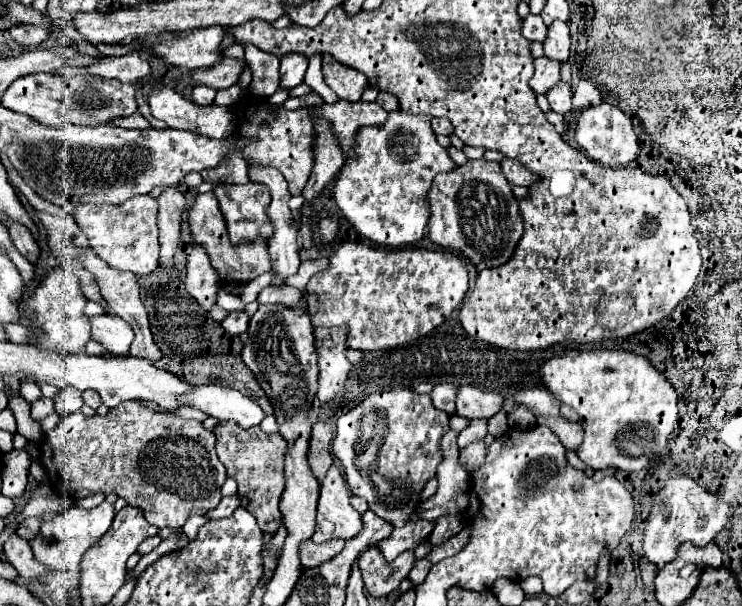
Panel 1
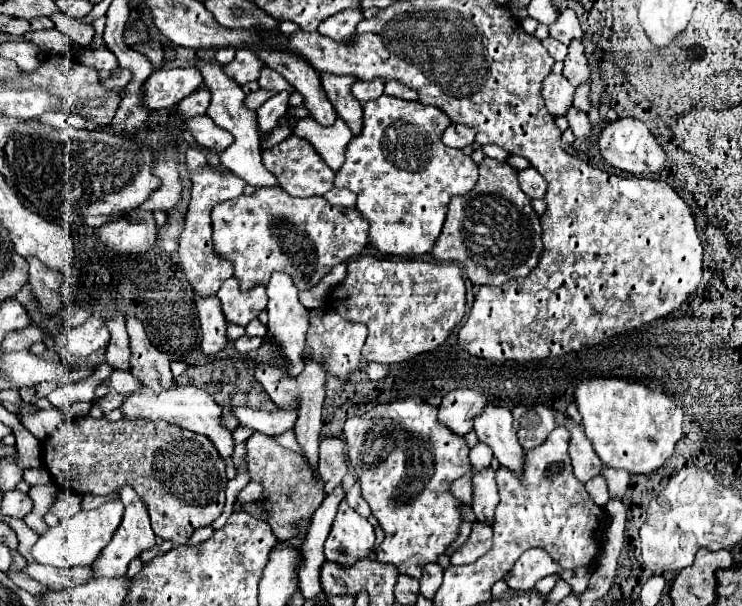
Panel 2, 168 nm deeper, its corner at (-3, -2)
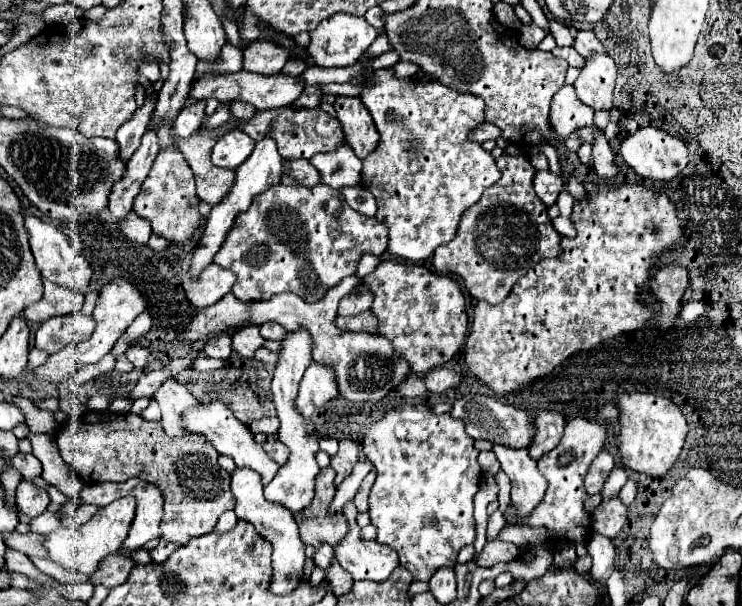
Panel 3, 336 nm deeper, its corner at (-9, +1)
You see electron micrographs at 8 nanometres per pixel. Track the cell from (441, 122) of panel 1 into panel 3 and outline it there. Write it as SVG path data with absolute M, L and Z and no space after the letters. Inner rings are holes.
M483 122L479 124L475 130L469 132L469 138L473 142L485 142L485 140L497 140L501 134L499 134L499 128L493 126L491 122Z

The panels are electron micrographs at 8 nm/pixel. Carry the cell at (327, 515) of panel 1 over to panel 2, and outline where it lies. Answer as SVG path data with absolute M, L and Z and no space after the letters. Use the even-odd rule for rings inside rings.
M347 501L339 505L331 533L325 541L325 557L341 567L355 565L361 559L369 559L375 547L375 533L371 523L349 509Z

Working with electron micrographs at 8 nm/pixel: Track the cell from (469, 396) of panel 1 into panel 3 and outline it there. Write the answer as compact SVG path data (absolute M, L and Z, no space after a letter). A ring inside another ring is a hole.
M493 444L493 452L501 462L501 470L511 478L511 500L519 506L521 518L525 518L543 498L547 480L541 476L537 460L533 460L527 450Z

